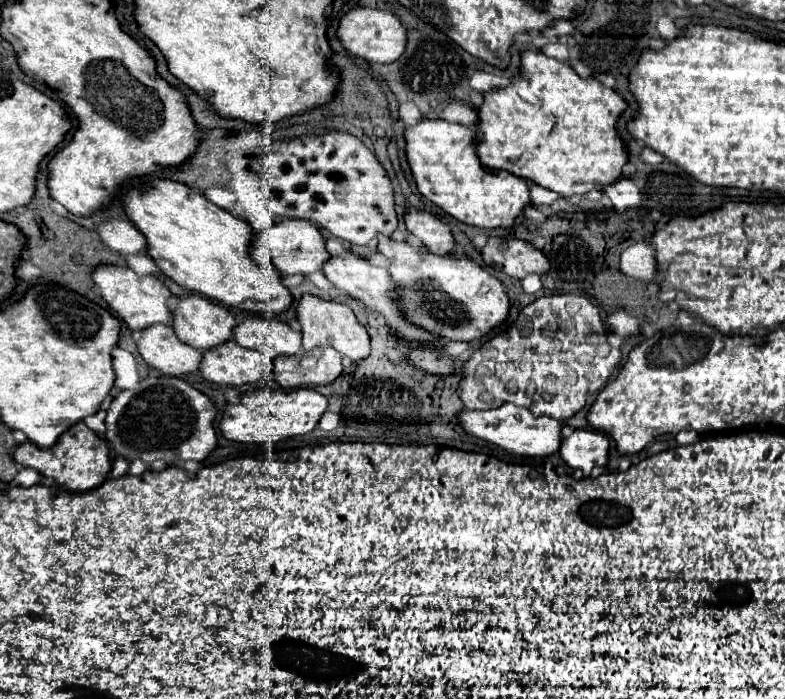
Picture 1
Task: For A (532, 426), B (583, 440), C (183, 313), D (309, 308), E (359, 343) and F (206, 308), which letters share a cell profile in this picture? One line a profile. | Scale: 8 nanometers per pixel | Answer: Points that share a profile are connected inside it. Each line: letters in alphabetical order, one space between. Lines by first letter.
A
B
C F
D E

